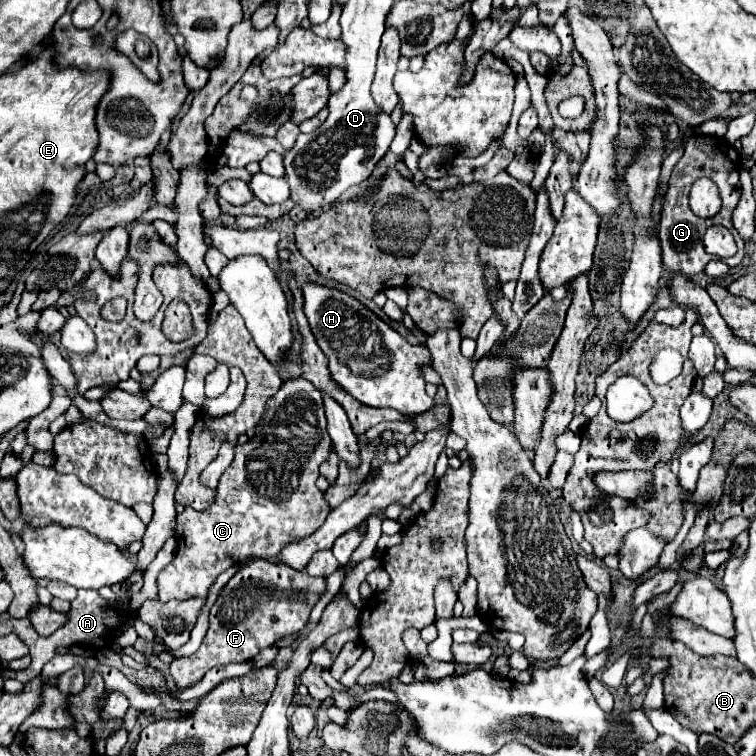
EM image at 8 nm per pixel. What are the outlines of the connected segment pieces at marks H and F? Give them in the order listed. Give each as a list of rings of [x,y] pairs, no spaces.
[[[307,280],[303,284],[303,298],[311,332],[329,360],[331,378],[345,392],[367,406],[391,406],[407,416],[425,412],[435,404],[427,396],[425,380],[419,374],[419,366],[429,364],[429,350],[425,346],[409,344],[365,304],[335,286]]]
[[[263,558],[247,560],[219,592],[211,608],[211,626],[201,648],[191,656],[175,658],[171,662],[171,674],[177,686],[187,688],[195,684],[213,666],[251,660],[263,648],[273,646],[283,636],[299,632],[307,622],[311,608],[325,592],[325,578],[313,578],[281,562],[269,562]]]

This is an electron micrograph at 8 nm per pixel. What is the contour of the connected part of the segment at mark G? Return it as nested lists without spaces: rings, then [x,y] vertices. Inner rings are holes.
[[[695,134],[687,140],[685,152],[681,156],[681,160],[677,162],[677,166],[673,168],[671,180],[669,180],[669,190],[665,194],[665,202],[663,202],[663,210],[661,210],[661,222],[659,222],[659,240],[661,240],[661,248],[663,248],[663,274],[661,274],[661,298],[657,298],[657,302],[653,304],[653,310],[649,310],[649,314],[645,314],[645,322],[641,322],[641,326],[633,328],[633,334],[625,334],[621,338],[621,350],[625,346],[629,346],[629,342],[633,342],[633,338],[637,338],[637,334],[641,334],[645,330],[645,326],[649,324],[649,318],[655,314],[657,308],[667,308],[673,306],[669,294],[665,294],[665,286],[669,284],[669,274],[697,274],[701,272],[707,262],[711,260],[711,254],[705,252],[703,248],[703,234],[711,224],[723,224],[731,230],[731,234],[735,236],[737,242],[737,254],[729,258],[729,266],[739,266],[743,256],[745,256],[745,242],[739,236],[739,232],[733,226],[733,210],[737,208],[739,200],[741,200],[741,184],[739,184],[739,166],[741,166],[741,158],[739,152],[725,140],[725,138],[715,138],[715,136],[703,136],[703,134]],[[699,178],[711,178],[719,190],[719,198],[721,198],[721,208],[715,216],[711,218],[701,218],[695,216],[693,210],[689,208],[689,192],[691,186],[699,180]]]

